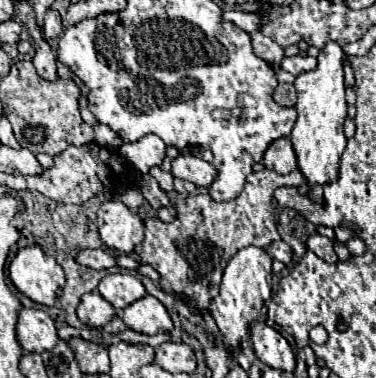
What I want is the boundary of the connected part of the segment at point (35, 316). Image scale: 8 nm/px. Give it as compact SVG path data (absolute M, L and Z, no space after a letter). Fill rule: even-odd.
M21 309L17 319L17 341L25 351L51 351L59 341L53 319L41 309Z

